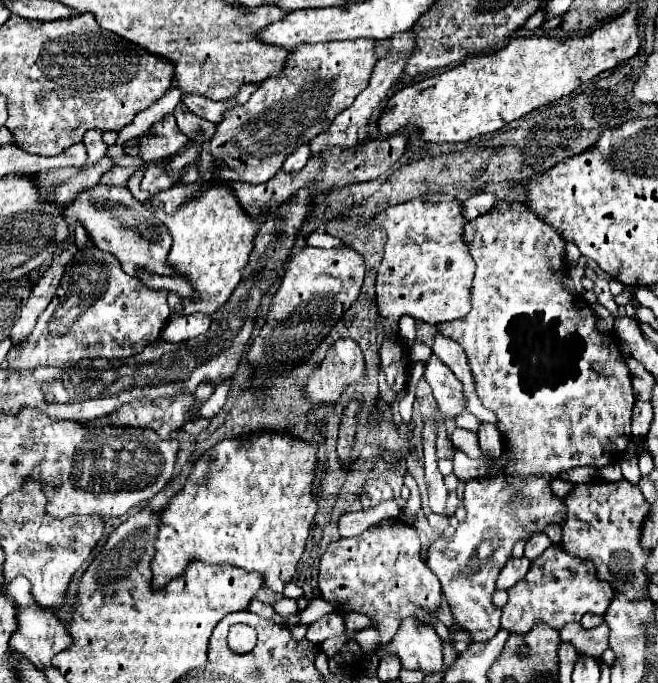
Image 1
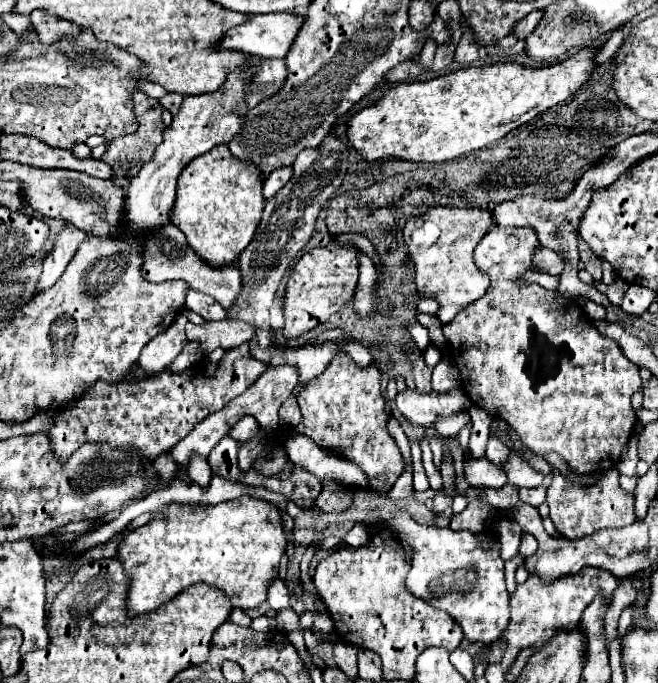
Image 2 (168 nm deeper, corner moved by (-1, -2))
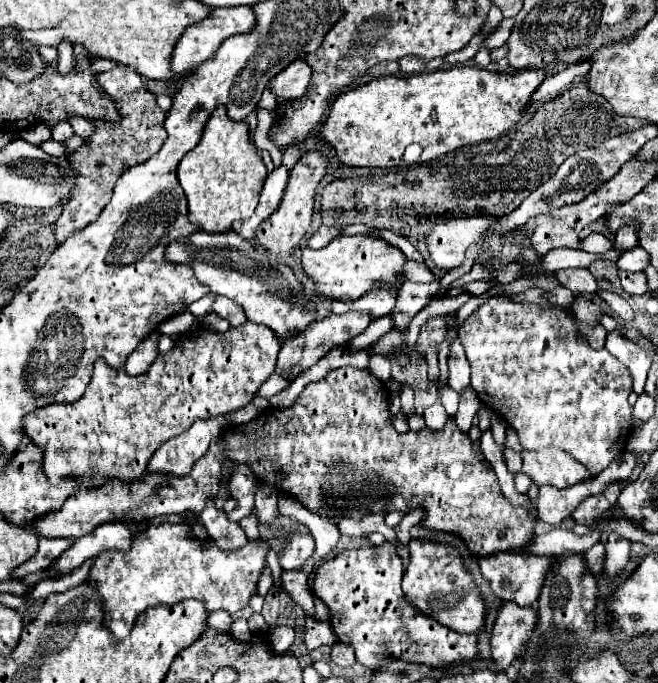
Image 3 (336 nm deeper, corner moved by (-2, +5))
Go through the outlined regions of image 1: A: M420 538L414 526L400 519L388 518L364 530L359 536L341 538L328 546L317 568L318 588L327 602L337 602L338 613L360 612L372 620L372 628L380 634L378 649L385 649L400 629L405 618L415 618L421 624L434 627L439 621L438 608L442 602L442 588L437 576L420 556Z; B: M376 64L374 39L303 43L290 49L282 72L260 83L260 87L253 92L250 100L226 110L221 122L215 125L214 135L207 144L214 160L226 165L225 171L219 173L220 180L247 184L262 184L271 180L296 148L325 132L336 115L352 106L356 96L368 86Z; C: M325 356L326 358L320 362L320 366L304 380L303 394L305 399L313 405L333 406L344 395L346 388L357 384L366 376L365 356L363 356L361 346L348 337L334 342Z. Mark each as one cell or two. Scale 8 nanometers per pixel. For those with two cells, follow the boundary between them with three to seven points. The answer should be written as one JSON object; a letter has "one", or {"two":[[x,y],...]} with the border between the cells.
{"A":"one","B":"one","C":"one"}

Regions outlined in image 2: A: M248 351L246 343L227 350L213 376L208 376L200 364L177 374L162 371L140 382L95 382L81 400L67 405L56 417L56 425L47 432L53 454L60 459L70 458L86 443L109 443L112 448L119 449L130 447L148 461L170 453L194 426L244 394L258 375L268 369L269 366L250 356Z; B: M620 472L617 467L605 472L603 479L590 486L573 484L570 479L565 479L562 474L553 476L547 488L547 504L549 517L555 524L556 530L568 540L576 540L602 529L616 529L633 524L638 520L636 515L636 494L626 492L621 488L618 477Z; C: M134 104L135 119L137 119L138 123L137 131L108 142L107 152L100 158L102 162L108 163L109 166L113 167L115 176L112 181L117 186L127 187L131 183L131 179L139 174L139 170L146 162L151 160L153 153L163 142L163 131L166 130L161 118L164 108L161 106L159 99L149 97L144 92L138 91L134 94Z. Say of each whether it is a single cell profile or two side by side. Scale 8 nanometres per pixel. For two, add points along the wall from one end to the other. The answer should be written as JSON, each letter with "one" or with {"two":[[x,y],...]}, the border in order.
{"A":"one","B":"one","C":"one"}

